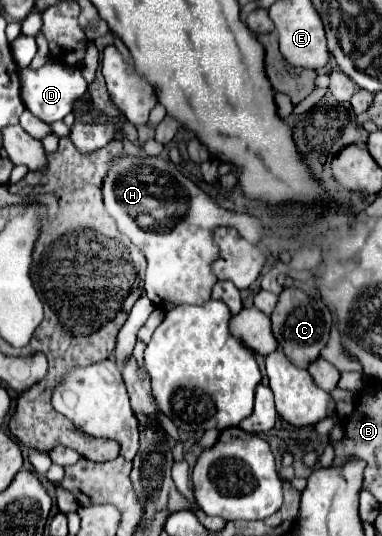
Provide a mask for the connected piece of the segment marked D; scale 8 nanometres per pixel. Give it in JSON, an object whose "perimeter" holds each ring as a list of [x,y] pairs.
{"perimeter":[[[48,60],[38,70],[34,70],[34,68],[20,70],[20,86],[22,86],[22,102],[24,102],[24,106],[36,118],[50,124],[50,122],[62,120],[68,112],[72,112],[74,100],[80,98],[86,92],[88,82],[84,80],[80,66],[68,66],[68,64],[62,64],[58,60]]]}

